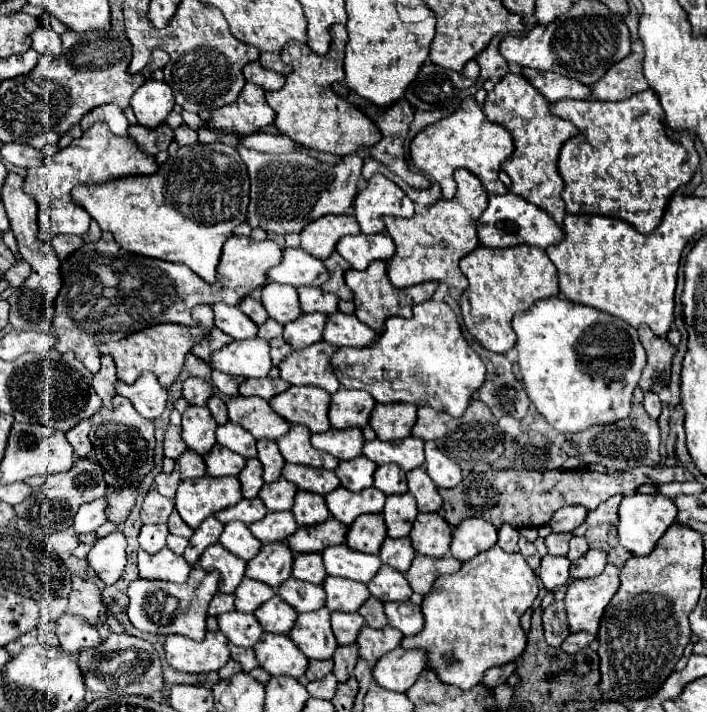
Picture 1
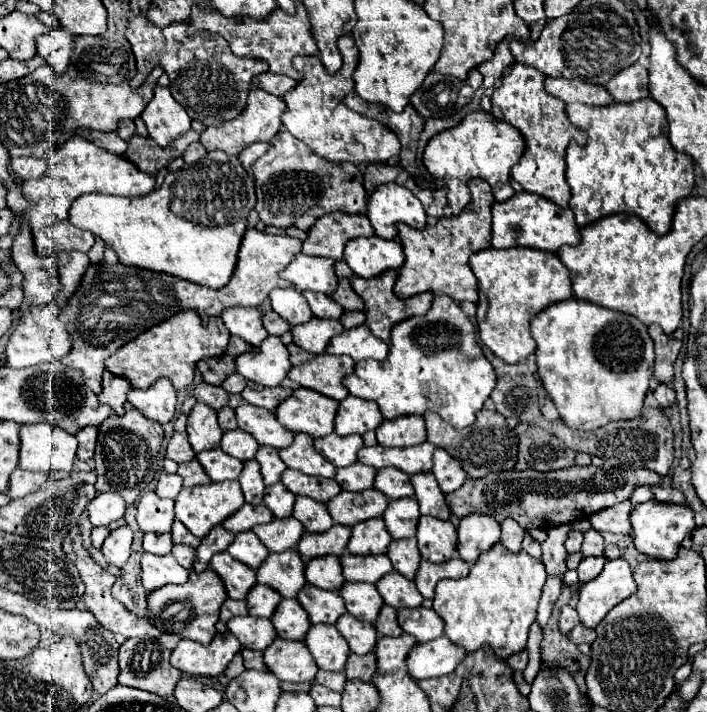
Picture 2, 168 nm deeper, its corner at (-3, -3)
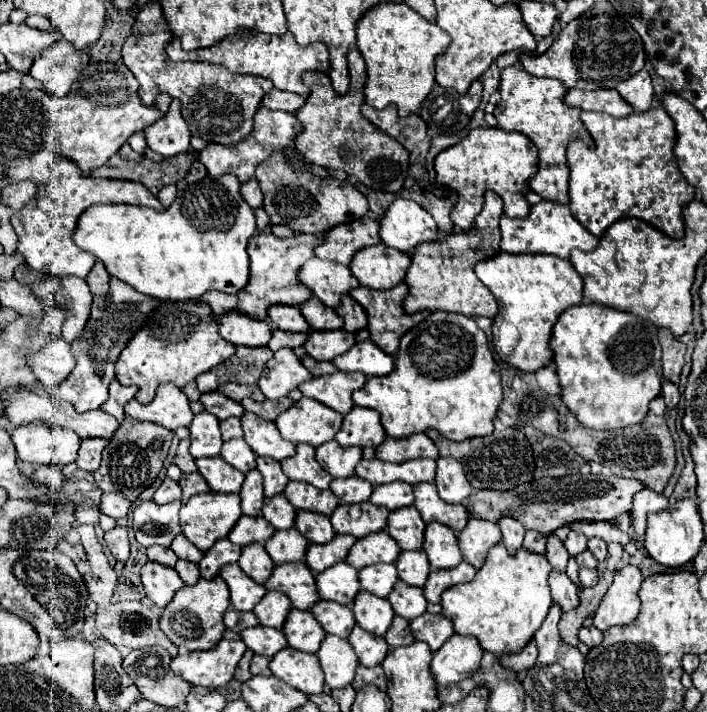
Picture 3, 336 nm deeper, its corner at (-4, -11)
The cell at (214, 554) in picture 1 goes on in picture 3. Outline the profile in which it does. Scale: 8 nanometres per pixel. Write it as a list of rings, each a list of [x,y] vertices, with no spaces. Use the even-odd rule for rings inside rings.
[[[227,564],[227,568],[223,568],[223,572],[219,572],[219,576],[223,576],[223,580],[229,586],[231,592],[231,606],[235,610],[253,610],[253,606],[265,596],[265,588],[261,584],[255,584],[255,580],[251,580],[241,568],[239,564]]]

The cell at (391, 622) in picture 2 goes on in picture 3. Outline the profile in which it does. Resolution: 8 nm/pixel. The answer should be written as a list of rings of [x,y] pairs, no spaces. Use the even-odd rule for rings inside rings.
[[[395,616],[393,622],[391,622],[391,628],[387,630],[385,634],[385,640],[391,648],[397,648],[397,646],[409,646],[415,642],[411,630],[409,630],[409,622],[401,616]]]

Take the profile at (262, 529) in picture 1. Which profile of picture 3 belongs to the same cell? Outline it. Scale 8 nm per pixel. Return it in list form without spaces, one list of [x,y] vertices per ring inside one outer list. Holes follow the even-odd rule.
[[[297,528],[275,530],[275,536],[271,536],[271,540],[267,540],[265,550],[275,560],[275,564],[293,562],[293,560],[301,560],[305,556],[307,540],[301,536],[301,532]]]

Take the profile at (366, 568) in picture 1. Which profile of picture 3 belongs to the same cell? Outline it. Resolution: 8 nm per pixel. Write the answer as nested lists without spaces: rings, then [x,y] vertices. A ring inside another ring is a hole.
[[[373,564],[369,568],[359,570],[361,588],[375,596],[381,596],[381,598],[389,596],[389,592],[393,590],[397,580],[399,578],[397,578],[395,564]]]

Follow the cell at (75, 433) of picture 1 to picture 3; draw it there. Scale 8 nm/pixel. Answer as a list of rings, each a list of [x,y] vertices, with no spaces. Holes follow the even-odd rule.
[[[87,438],[81,442],[79,448],[79,458],[77,458],[77,466],[81,470],[87,472],[95,472],[99,468],[101,462],[101,452],[107,446],[107,440],[99,440],[99,438]]]

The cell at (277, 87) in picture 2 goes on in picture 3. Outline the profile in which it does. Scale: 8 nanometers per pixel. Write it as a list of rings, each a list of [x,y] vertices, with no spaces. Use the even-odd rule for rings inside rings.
[[[273,88],[263,98],[263,106],[271,108],[271,110],[285,110],[285,112],[297,112],[303,106],[303,102],[305,102],[305,96],[285,92],[285,90],[277,90],[277,88]]]

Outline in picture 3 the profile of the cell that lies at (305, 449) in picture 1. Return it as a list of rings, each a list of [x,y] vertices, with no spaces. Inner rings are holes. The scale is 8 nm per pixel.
[[[297,444],[297,452],[291,458],[285,458],[281,462],[283,472],[291,480],[307,482],[319,490],[327,490],[331,484],[331,476],[317,464],[315,460],[315,448],[311,444]]]

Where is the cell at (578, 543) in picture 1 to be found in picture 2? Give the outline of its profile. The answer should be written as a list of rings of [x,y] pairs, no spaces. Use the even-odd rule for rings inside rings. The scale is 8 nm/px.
[[[588,530],[584,534],[582,556],[604,556],[604,538],[598,530]]]

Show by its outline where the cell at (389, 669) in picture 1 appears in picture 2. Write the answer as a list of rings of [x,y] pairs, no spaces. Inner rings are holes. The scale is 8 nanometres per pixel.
[[[448,636],[416,644],[408,654],[408,672],[414,680],[446,676],[456,670],[456,666],[466,658],[462,646],[454,644]]]

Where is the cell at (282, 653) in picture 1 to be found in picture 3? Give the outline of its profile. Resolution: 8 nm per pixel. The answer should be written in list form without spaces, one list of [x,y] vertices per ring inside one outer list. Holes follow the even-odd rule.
[[[287,646],[271,658],[269,668],[279,680],[287,682],[307,696],[323,692],[323,672],[315,654],[293,650]]]

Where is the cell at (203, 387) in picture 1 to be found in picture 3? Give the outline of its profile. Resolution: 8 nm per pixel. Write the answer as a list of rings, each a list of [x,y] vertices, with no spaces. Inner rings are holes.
[[[207,392],[207,394],[201,394],[199,402],[205,406],[207,412],[215,414],[219,420],[227,420],[231,416],[243,416],[243,406],[227,396],[223,396],[221,392]]]

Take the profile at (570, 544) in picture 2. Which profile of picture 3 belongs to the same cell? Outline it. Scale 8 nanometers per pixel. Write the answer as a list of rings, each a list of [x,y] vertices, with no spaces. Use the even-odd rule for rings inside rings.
[[[569,532],[567,540],[565,540],[565,548],[569,552],[569,556],[577,556],[579,552],[583,552],[587,548],[587,538],[583,534],[575,534],[575,532]]]

